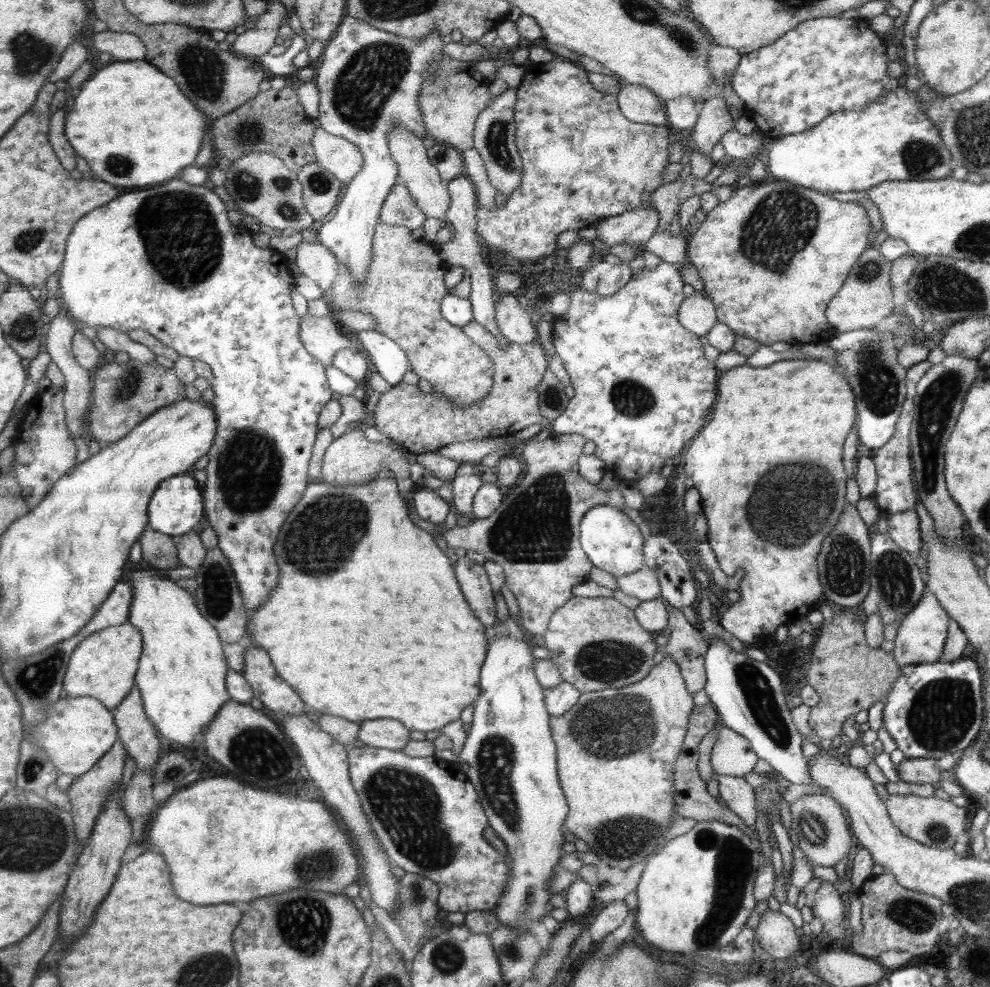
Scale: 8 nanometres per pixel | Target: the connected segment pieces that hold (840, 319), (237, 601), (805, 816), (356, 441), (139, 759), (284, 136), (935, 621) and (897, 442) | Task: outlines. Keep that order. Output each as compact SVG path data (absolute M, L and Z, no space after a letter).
M870 246L860 256L856 265L837 294L830 300L825 315L837 333L872 329L895 308L893 286L890 281L891 263L880 254L877 247Z
M210 548L206 551L206 556L200 568L196 570L196 588L194 600L200 614L216 628L222 644L243 642L247 634L248 609L244 607L240 587L236 583L236 577L228 557L224 555L222 549Z
M806 794L791 804L792 824L790 835L812 866L834 866L857 848L846 823L846 814L834 797L823 794Z
M359 426L346 431L344 435L330 443L324 453L321 478L322 482L334 484L334 486L360 485L370 483L374 477L378 477L382 467L388 467L388 471L394 473L402 497L411 498L415 490L420 487L410 479L410 464L406 453L393 450L388 443L367 440L363 427Z
M136 683L130 693L114 709L114 722L119 742L128 756L136 761L137 770L154 770L159 760L159 734L146 718L144 703Z
M284 87L282 90L260 91L254 98L224 116L212 120L212 146L215 154L234 161L244 154L268 152L277 156L292 172L316 160L312 144L315 126L310 122L300 104L297 90Z
M926 589L920 602L914 606L914 610L908 612L899 622L893 649L896 664L902 668L903 666L933 663L940 660L950 620L949 614L943 606L940 606L936 596Z
M928 359L907 369L906 386L907 398L905 399L903 410L900 413L895 431L890 440L882 445L880 449L873 451L873 459L876 467L877 485L873 498L878 503L885 515L891 513L904 512L906 510L915 510L918 501L915 492L915 479L913 478L913 462L911 459L911 443L909 434L911 431L911 422L913 421L913 399L915 398L915 388L918 381L924 376L924 373L932 366Z

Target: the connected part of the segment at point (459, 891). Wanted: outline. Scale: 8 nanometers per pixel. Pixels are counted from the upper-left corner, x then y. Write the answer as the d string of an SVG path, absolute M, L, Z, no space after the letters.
M347 745L345 747L349 763L349 776L351 784L358 793L360 801L362 801L363 812L367 815L367 818L372 824L372 829L376 835L380 844L386 849L386 853L390 857L393 865L402 868L405 872L424 875L426 878L430 878L433 882L439 886L438 906L448 912L462 912L467 913L473 910L487 910L490 911L496 902L500 900L500 896L505 892L507 886L507 873L508 862L505 856L502 856L498 850L492 848L490 843L484 838L484 830L489 827L489 821L487 815L484 813L484 808L480 804L478 793L476 793L474 786L468 781L465 773L461 771L460 765L454 761L447 761L446 759L437 758L435 755L428 757L412 757L406 755L404 752L398 750L387 750L375 747L364 746L363 748L355 748L353 745Z

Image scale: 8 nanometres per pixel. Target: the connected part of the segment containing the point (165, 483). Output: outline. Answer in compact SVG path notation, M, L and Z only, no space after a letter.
M188 474L164 479L157 485L147 508L149 525L156 532L170 535L175 539L192 531L198 523L205 521L201 489L196 479Z

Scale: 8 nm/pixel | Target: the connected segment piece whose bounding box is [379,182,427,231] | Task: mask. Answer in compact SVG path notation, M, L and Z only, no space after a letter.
M399 182L392 186L384 199L379 216L379 220L384 224L405 226L410 231L424 226L426 218L409 190Z

